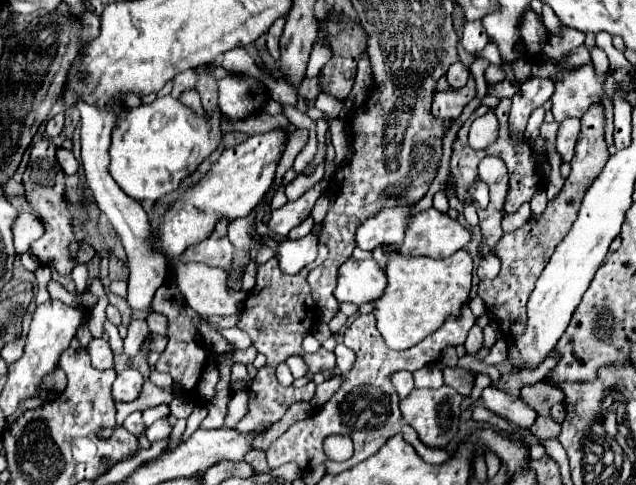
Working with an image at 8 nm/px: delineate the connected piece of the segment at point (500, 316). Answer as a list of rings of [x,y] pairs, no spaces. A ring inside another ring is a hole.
[[[593,105],[583,117],[581,117],[581,133],[575,147],[575,157],[571,161],[571,175],[565,179],[563,189],[547,203],[547,209],[541,215],[531,215],[527,229],[517,229],[511,235],[503,235],[497,243],[495,253],[501,257],[501,271],[493,281],[481,281],[479,283],[479,297],[489,305],[489,311],[497,317],[499,329],[507,341],[513,341],[525,331],[525,305],[529,299],[529,293],[533,291],[533,285],[547,265],[549,257],[553,255],[553,249],[559,245],[559,241],[569,233],[577,209],[581,205],[581,197],[585,195],[585,189],[595,181],[595,177],[605,167],[605,161],[609,159],[607,143],[605,143],[605,109],[603,105]]]

